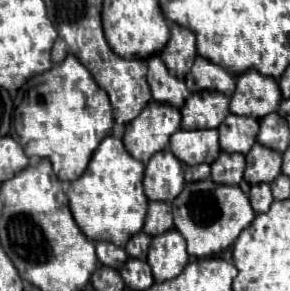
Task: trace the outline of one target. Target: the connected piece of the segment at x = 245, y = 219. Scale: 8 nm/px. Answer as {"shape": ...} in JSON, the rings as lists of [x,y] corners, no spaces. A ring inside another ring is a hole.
{"shape":[[[211,179],[187,183],[179,197],[173,201],[175,229],[187,241],[187,253],[195,257],[211,257],[225,251],[255,219],[249,197],[237,185],[219,185]]]}

